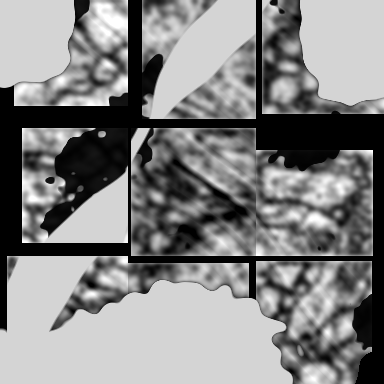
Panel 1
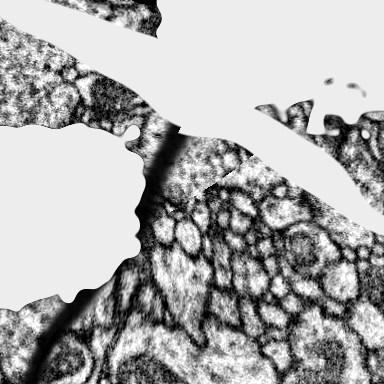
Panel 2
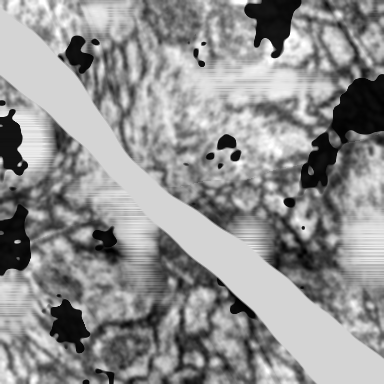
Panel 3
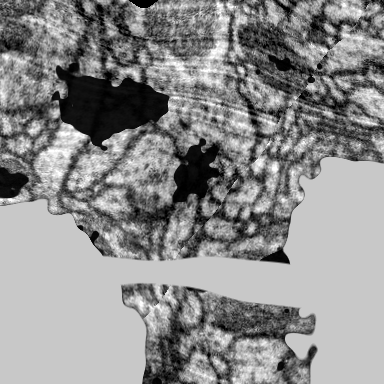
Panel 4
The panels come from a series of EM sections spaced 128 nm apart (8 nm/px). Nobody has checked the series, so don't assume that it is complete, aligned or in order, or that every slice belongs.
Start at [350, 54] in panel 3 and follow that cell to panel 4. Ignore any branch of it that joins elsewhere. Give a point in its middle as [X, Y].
[374, 103]

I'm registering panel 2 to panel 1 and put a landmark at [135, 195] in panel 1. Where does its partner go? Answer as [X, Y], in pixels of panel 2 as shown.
[204, 222]

